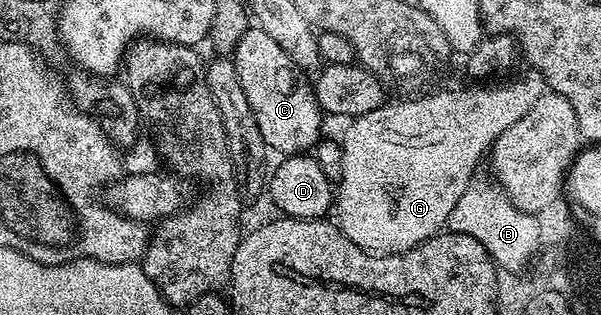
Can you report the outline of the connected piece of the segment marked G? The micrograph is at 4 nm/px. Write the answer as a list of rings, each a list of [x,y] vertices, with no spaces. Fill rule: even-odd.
[[[530,73],[531,75],[513,81],[505,81],[503,83],[495,83],[493,85],[485,85],[489,83],[479,83],[477,87],[467,87],[465,89],[457,89],[455,91],[441,91],[433,95],[419,97],[417,99],[409,99],[401,103],[386,103],[375,111],[364,113],[363,116],[354,118],[351,127],[344,133],[340,142],[341,148],[341,172],[339,178],[343,180],[343,191],[341,191],[341,217],[336,221],[345,235],[353,243],[366,252],[376,252],[384,255],[387,253],[403,254],[407,250],[413,249],[420,242],[433,237],[434,234],[440,232],[442,227],[448,222],[451,211],[454,210],[455,204],[463,195],[463,191],[474,180],[474,171],[482,159],[483,155],[488,154],[492,145],[499,135],[511,127],[511,124],[518,122],[538,102],[543,93],[546,92],[547,86],[540,74]]]

